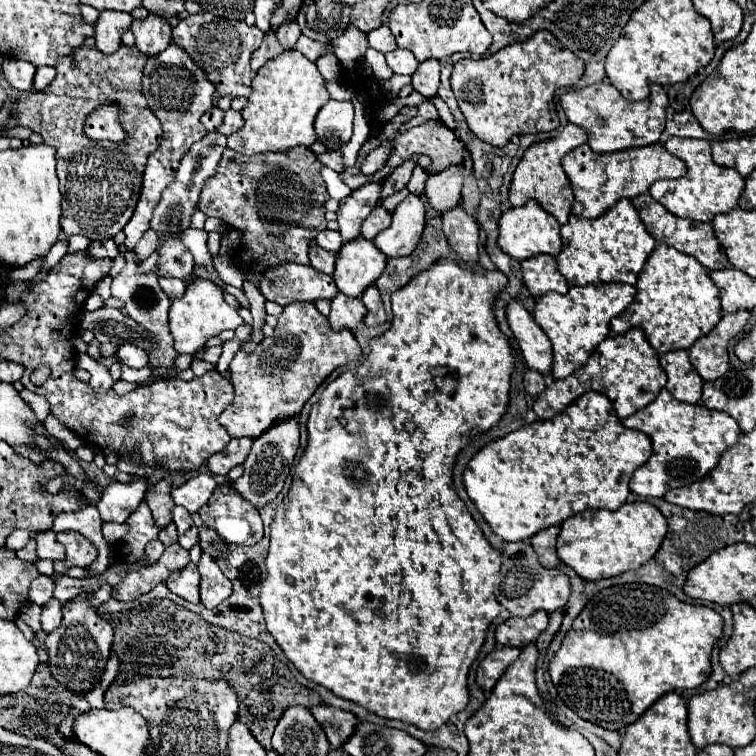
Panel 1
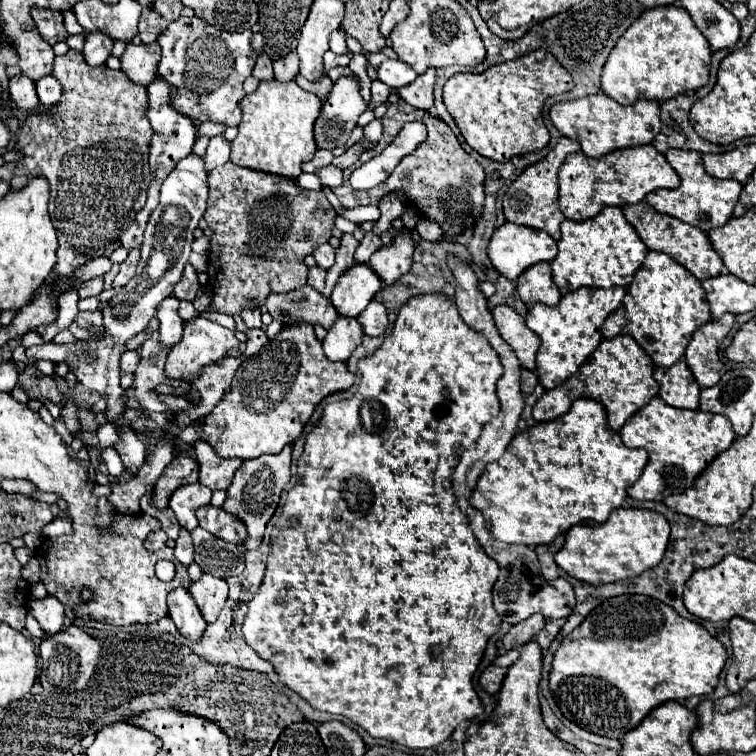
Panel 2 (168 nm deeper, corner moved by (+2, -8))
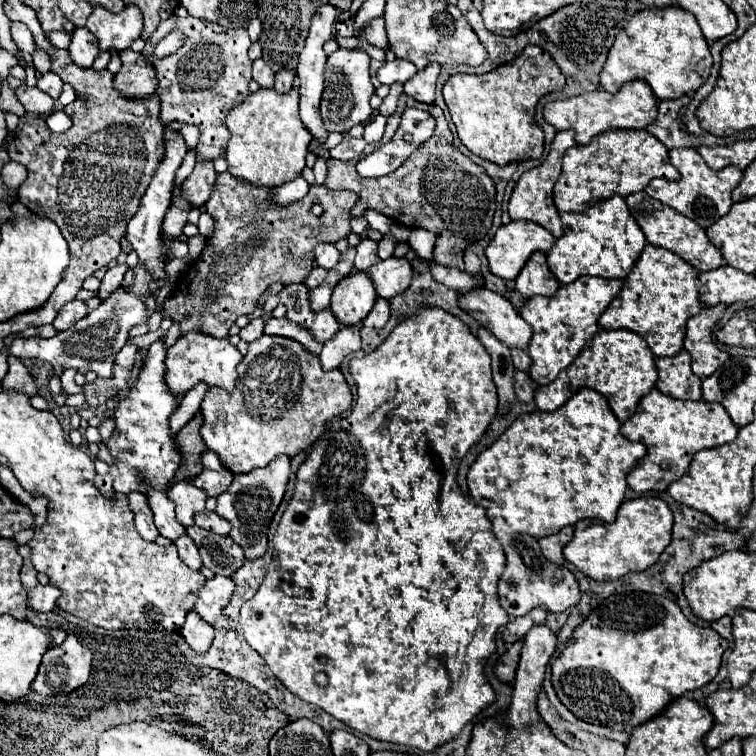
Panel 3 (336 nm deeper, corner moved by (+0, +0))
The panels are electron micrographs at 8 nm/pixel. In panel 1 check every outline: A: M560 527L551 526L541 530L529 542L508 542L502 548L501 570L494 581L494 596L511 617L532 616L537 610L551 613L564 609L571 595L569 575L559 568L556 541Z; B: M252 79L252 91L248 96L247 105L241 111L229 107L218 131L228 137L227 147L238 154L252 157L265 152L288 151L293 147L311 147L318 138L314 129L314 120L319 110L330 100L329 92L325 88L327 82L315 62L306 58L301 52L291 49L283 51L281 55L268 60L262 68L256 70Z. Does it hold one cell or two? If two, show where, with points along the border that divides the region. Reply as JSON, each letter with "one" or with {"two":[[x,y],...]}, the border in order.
{"A":{"two":[[529,542],[538,561],[543,566],[555,567]]},"B":{"two":[[240,111],[244,122],[236,131],[227,136]]}}

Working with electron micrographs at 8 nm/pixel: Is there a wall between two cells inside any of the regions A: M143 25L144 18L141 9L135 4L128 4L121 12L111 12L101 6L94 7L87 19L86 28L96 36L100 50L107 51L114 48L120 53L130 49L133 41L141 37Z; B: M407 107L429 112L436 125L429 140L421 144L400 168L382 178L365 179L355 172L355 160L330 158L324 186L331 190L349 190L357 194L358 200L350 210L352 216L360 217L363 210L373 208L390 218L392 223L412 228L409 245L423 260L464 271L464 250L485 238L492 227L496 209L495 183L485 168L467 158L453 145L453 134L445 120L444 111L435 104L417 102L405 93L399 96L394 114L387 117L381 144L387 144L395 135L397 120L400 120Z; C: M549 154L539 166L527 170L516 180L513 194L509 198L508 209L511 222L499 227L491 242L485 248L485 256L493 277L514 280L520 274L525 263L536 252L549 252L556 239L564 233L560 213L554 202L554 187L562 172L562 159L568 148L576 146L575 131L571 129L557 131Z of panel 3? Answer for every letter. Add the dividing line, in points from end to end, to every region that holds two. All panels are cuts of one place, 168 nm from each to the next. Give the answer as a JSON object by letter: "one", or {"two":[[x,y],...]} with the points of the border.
{"A":"one","B":{"two":[[412,228],[424,227],[435,236],[431,261]]},"C":{"two":[[511,220],[518,218],[535,221],[543,225],[556,238]]}}

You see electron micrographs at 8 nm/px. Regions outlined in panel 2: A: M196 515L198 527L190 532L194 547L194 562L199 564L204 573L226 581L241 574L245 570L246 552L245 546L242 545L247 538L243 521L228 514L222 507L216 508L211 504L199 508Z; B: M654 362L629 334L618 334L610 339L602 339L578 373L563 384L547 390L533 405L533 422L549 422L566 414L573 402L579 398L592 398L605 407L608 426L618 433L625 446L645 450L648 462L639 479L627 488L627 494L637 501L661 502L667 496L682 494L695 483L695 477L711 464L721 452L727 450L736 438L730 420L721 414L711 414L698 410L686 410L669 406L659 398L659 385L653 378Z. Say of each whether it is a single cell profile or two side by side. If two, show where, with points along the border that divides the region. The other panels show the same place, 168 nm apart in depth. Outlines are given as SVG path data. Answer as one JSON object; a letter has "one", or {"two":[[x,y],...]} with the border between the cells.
{"A":{"two":[[198,527],[200,526],[216,537],[230,543],[242,544]]},"B":{"two":[[658,395],[653,396],[631,415],[620,427],[618,433]]}}

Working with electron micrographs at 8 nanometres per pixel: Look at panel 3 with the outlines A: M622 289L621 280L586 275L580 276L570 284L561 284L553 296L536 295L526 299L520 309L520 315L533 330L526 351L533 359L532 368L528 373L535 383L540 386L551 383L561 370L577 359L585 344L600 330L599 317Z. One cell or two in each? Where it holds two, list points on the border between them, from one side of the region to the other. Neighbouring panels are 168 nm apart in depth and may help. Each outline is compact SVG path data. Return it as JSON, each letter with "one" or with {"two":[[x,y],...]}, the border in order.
{"A":"one"}

